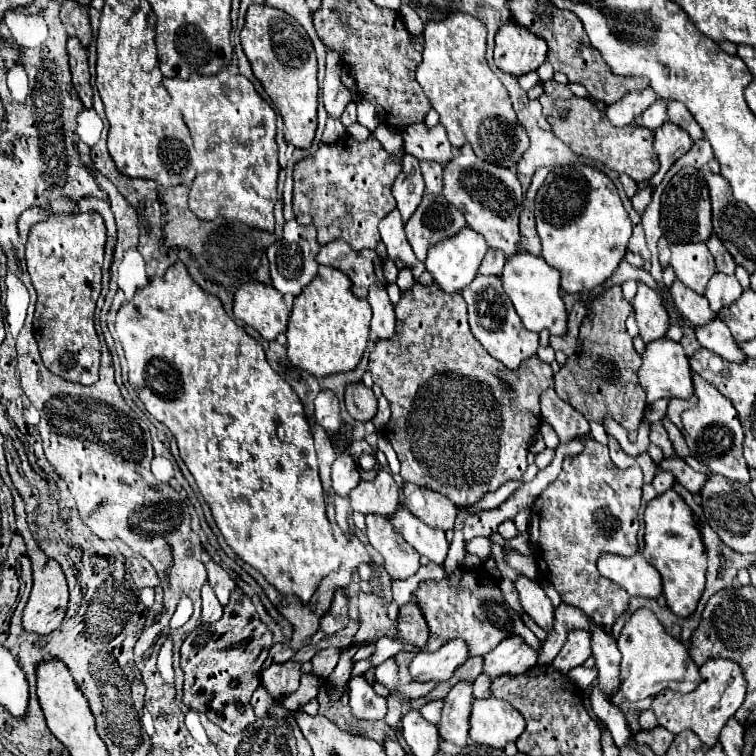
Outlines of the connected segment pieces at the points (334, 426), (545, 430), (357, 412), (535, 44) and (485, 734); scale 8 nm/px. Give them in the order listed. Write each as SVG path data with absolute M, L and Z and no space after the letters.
M322 391L318 393L318 397L314 399L314 419L326 429L326 433L336 433L342 425L340 419L340 407L338 407L338 399L334 397L334 393L330 391Z
M543 421L541 427L539 428L541 435L543 436L543 440L545 442L546 448L556 449L559 445L559 439L556 435L554 429L550 424Z
M364 383L346 385L346 409L356 421L370 421L376 415L376 397Z
M506 21L496 33L494 61L496 67L510 75L524 75L536 71L546 59L548 45L530 29L520 27L516 21Z
M496 697L474 699L470 715L470 739L494 749L504 749L524 731L524 717L508 703Z

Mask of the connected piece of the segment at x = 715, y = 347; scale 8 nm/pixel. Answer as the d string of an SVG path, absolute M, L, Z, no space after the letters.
M718 317L710 325L702 325L702 329L694 329L694 331L696 331L696 337L704 349L710 349L712 353L720 355L722 359L726 359L730 363L746 361L748 355L738 347L730 329Z

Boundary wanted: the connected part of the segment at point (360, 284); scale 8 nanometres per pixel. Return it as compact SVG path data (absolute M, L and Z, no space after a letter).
M338 239L320 247L316 261L318 265L336 267L342 273L346 273L354 283L352 289L356 297L366 297L370 285L386 287L382 275L382 259L376 255L374 249L354 251L346 241Z

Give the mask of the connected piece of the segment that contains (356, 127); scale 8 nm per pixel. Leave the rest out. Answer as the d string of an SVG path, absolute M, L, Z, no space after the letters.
M358 122L353 123L346 128L347 133L358 141L366 141L371 136L371 133L365 127L362 127Z

